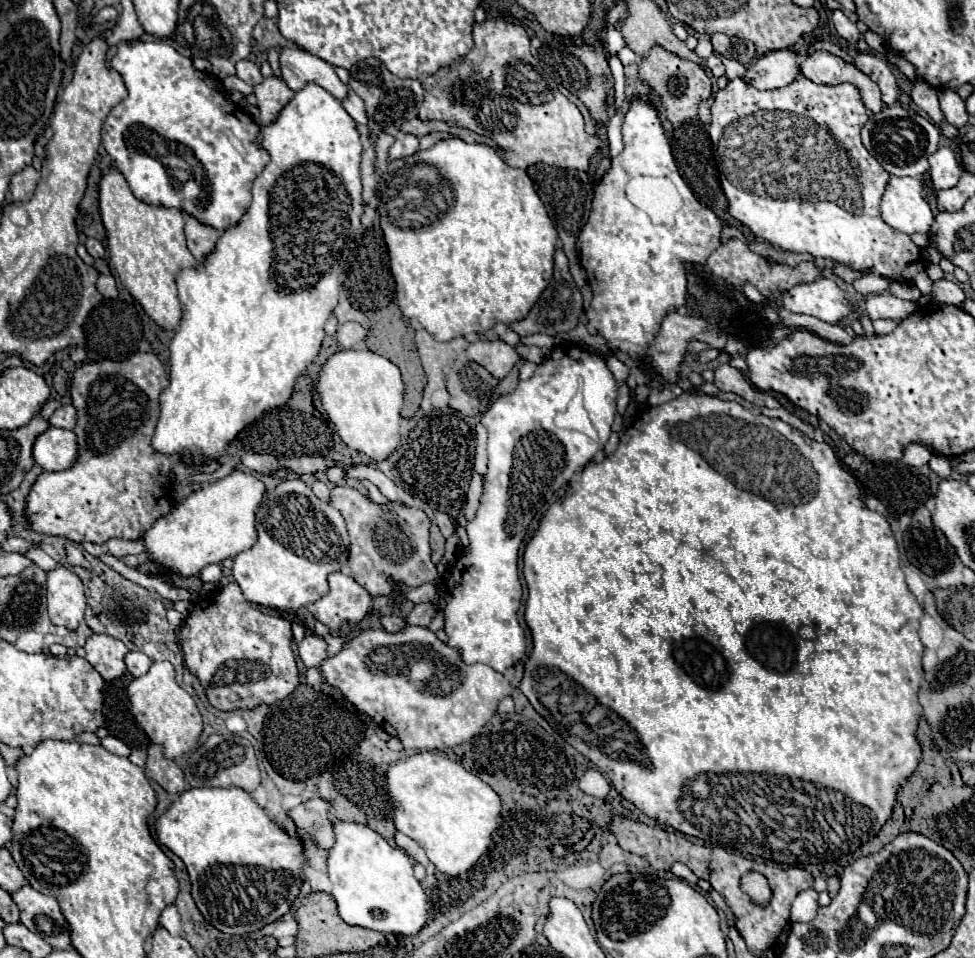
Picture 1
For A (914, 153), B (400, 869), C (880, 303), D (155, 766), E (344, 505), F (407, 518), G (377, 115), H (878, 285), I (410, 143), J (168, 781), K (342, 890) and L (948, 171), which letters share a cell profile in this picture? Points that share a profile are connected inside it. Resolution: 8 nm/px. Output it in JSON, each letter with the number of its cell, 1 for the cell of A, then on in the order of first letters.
{"A":1,"B":2,"C":3,"D":4,"E":5,"F":5,"G":6,"H":7,"I":8,"J":4,"K":2,"L":9}

